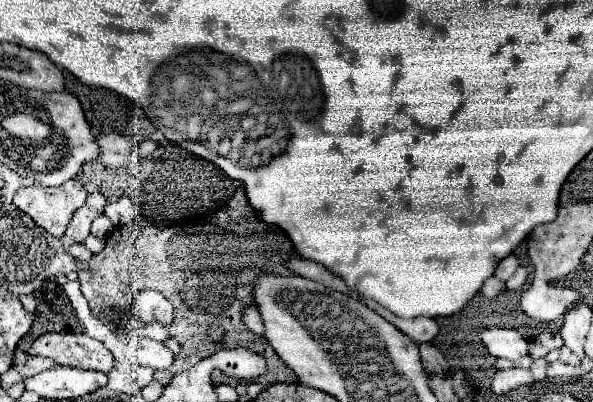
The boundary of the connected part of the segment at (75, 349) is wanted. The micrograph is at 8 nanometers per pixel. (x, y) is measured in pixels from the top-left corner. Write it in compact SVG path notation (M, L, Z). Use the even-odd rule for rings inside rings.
M70 332L44 334L28 350L28 356L36 356L36 354L48 356L62 366L100 370L106 374L114 366L112 352L102 342L86 334L70 334Z

